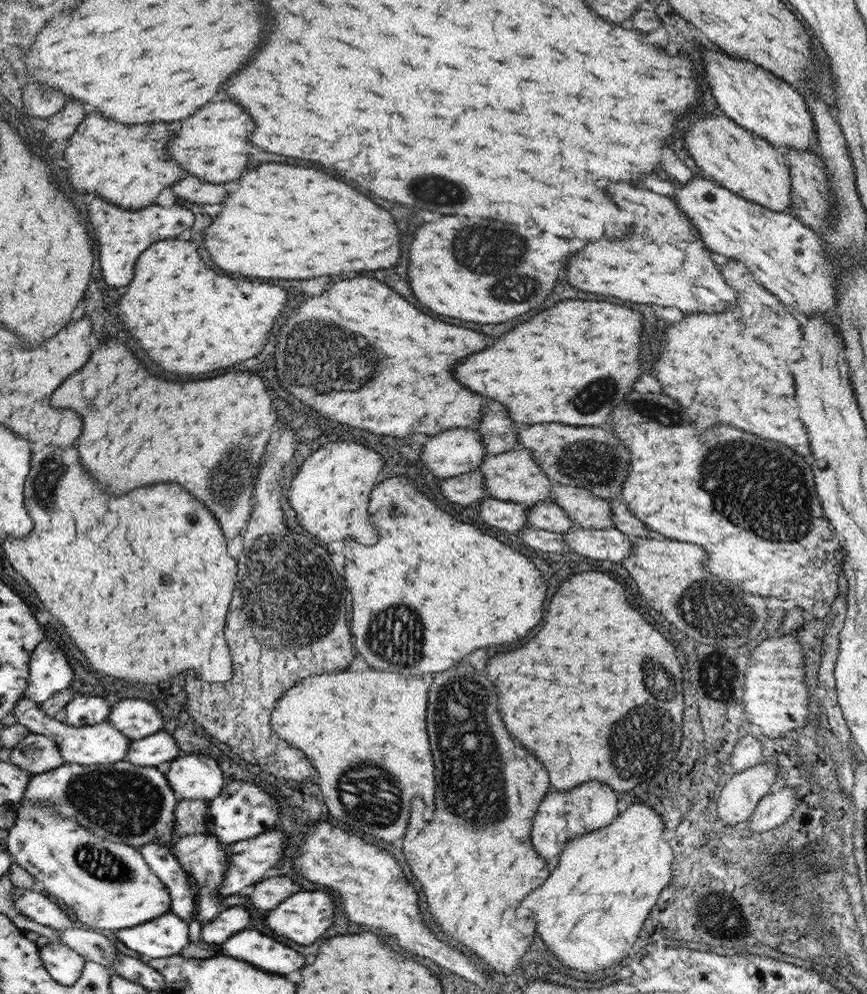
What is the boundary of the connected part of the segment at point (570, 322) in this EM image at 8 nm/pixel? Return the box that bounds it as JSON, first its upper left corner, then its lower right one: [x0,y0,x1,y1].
[456,300,642,427]

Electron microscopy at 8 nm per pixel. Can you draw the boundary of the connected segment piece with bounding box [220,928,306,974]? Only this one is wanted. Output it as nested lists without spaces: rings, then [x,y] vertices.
[[[254,928],[234,934],[220,946],[220,953],[274,974],[290,974],[306,964],[302,954]]]

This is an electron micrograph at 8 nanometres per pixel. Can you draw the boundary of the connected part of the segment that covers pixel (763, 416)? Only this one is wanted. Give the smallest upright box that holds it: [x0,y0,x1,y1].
[652,258,810,456]

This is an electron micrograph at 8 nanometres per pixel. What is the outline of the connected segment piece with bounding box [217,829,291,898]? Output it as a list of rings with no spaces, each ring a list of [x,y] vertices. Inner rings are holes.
[[[272,829],[259,834],[258,837],[247,838],[228,845],[227,874],[224,875],[224,881],[217,887],[219,895],[224,898],[238,895],[244,888],[254,887],[256,883],[276,873],[276,865],[282,862],[282,858],[285,856],[284,850],[288,848],[290,843],[290,836],[286,832]]]

